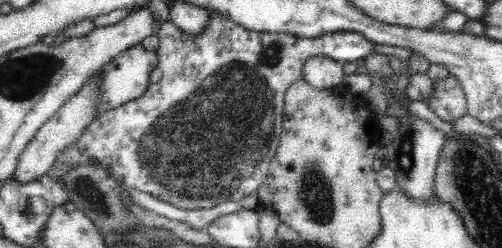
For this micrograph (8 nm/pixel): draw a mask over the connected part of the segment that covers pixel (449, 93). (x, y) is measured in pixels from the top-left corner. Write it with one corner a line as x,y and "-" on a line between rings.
449,74
447,78
434,82
435,93
423,101
432,108
441,120
454,122
466,114
466,96
459,81

